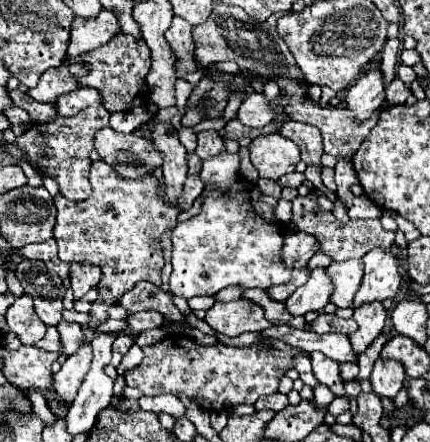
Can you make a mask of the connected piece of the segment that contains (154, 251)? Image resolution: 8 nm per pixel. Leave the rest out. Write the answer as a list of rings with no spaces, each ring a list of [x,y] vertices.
[[[187,152],[187,180],[183,184],[183,194],[179,196],[179,202],[177,202],[177,208],[171,208],[167,202],[165,202],[165,182],[155,178],[155,176],[139,176],[135,180],[131,178],[123,178],[119,176],[109,164],[105,164],[103,160],[95,162],[91,166],[91,186],[93,186],[93,194],[91,194],[91,200],[85,200],[85,202],[71,202],[63,196],[57,196],[55,198],[55,206],[57,206],[57,222],[53,226],[53,238],[57,240],[59,246],[63,246],[63,252],[61,252],[61,258],[65,262],[93,262],[101,268],[101,280],[97,284],[97,292],[99,292],[99,298],[93,302],[91,310],[89,310],[89,324],[83,326],[83,346],[73,354],[69,356],[61,370],[53,376],[55,384],[53,384],[53,390],[59,394],[59,398],[63,400],[65,406],[71,404],[71,400],[75,400],[75,392],[79,390],[79,384],[83,382],[83,376],[87,374],[87,368],[91,366],[91,358],[93,358],[93,352],[91,352],[91,340],[95,338],[95,330],[99,324],[103,324],[107,318],[109,318],[109,308],[111,306],[117,306],[121,296],[125,292],[129,292],[137,282],[141,280],[147,280],[155,286],[161,286],[161,270],[163,270],[163,264],[165,264],[165,258],[163,258],[163,250],[161,250],[161,236],[163,232],[167,230],[173,230],[175,224],[177,224],[177,216],[183,212],[183,210],[189,210],[195,202],[197,196],[201,196],[203,192],[203,182],[199,180],[199,156],[195,152]]]

